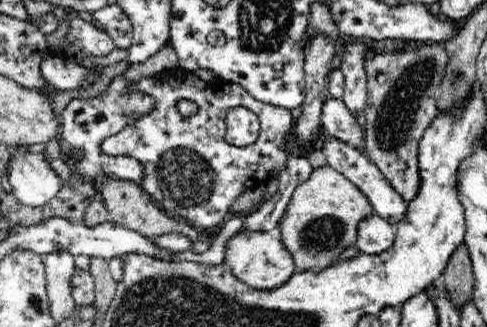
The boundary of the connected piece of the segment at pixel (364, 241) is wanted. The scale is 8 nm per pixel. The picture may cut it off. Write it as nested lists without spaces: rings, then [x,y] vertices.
[[[378,215],[369,216],[366,220],[363,220],[357,227],[357,243],[358,251],[364,254],[378,255],[386,249],[392,247],[395,240],[395,225],[390,225],[386,222],[386,219]]]

